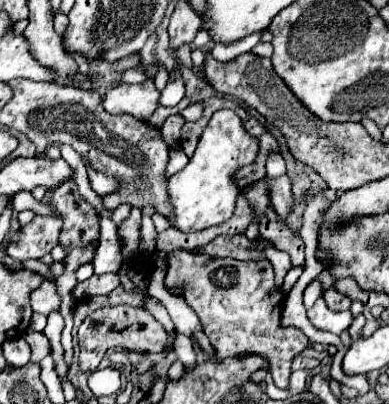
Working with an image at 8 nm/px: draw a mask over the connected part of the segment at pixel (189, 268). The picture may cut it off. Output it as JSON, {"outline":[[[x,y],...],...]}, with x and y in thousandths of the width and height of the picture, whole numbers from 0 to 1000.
{"outline":[[[483,619],[437,629],[427,703],[478,698],[478,752],[509,777],[530,832],[540,837],[560,891],[617,886],[638,876],[684,881],[694,926],[715,960],[740,960],[751,886],[792,856],[792,837],[766,812],[725,812],[725,728],[704,708],[704,668],[689,644],[617,649],[602,639],[545,639]]]}

